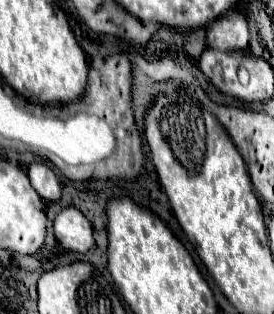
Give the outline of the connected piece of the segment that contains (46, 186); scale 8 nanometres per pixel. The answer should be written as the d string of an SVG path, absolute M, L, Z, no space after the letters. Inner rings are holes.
M34 162L28 166L26 172L28 172L32 186L36 188L36 192L44 200L58 200L60 198L60 182L48 164Z

